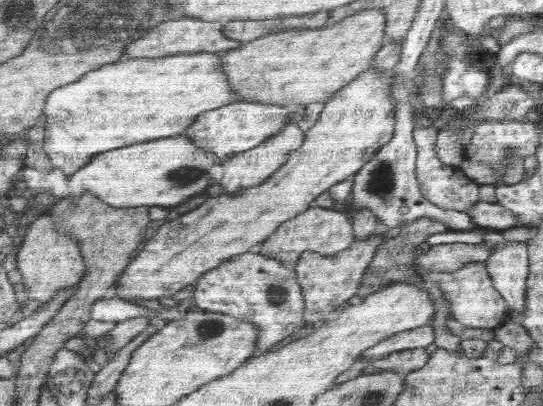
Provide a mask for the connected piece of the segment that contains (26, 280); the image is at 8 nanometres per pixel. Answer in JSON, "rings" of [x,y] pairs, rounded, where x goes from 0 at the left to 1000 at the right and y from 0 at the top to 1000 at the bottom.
{"rings":[[[87,522],[61,542],[48,567],[48,579],[31,621],[31,663],[41,675],[39,695],[52,739],[92,749],[98,734],[140,704],[155,675],[153,631],[147,628],[145,599],[127,579],[105,574],[105,559]]]}

